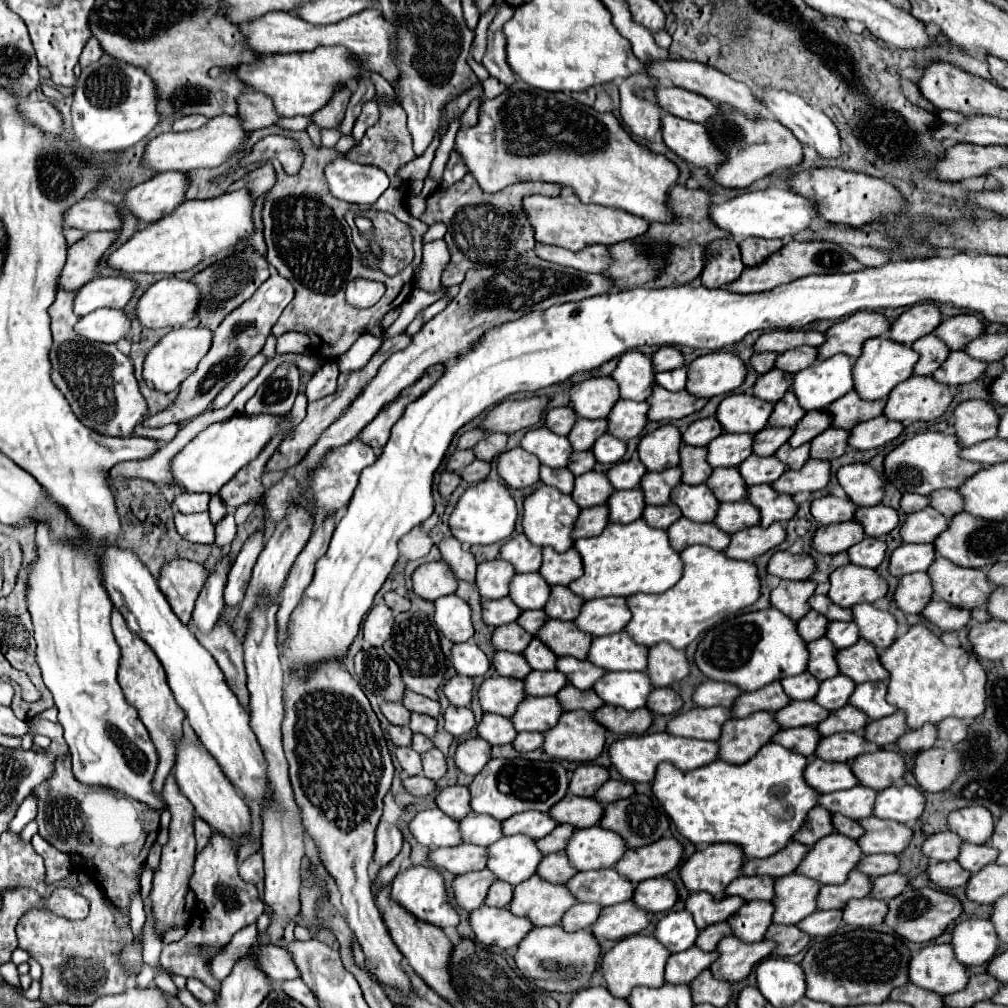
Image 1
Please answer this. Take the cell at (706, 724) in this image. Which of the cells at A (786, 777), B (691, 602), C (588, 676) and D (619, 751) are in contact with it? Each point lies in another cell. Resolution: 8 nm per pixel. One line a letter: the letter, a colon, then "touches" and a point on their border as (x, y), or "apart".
A: apart
B: apart
C: apart
D: touches (690, 737)

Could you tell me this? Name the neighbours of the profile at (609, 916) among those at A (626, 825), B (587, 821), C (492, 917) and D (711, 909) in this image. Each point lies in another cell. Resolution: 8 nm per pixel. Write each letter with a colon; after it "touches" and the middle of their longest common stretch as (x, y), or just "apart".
A: apart
B: apart
C: apart
D: apart

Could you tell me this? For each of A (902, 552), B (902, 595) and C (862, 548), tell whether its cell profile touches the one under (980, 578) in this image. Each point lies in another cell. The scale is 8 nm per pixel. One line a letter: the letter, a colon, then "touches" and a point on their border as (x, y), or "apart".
A: touches (931, 563)
B: touches (931, 584)
C: apart

